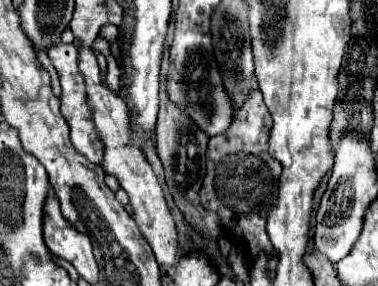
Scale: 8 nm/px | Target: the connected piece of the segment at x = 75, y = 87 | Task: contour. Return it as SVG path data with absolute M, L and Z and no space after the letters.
M58 44L58 46L52 46L48 50L48 56L50 56L50 60L52 60L52 64L54 64L54 68L58 70L58 76L60 76L60 84L62 84L60 112L66 118L66 122L70 124L72 144L90 162L102 164L102 160L104 160L104 146L102 146L102 140L98 138L98 132L96 132L94 122L92 122L92 112L88 108L85 80L78 68L78 50L73 44Z

